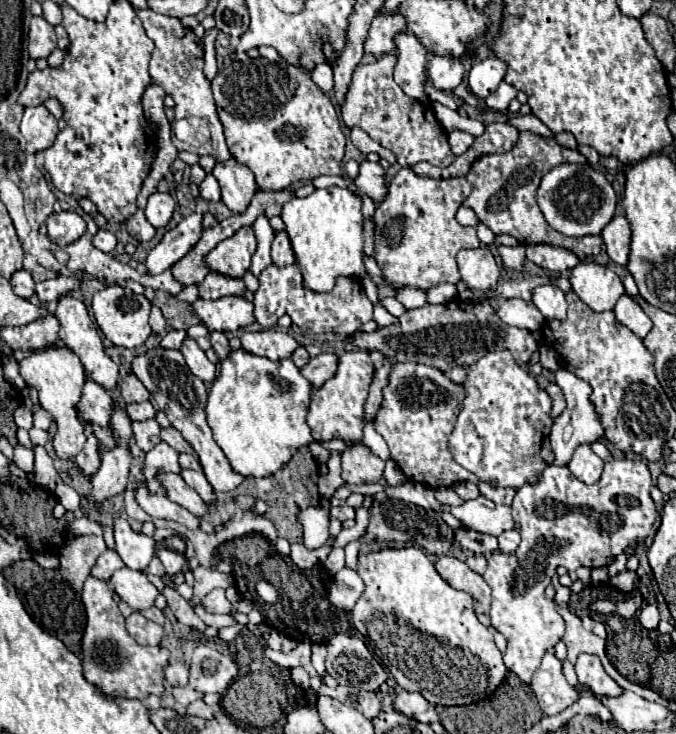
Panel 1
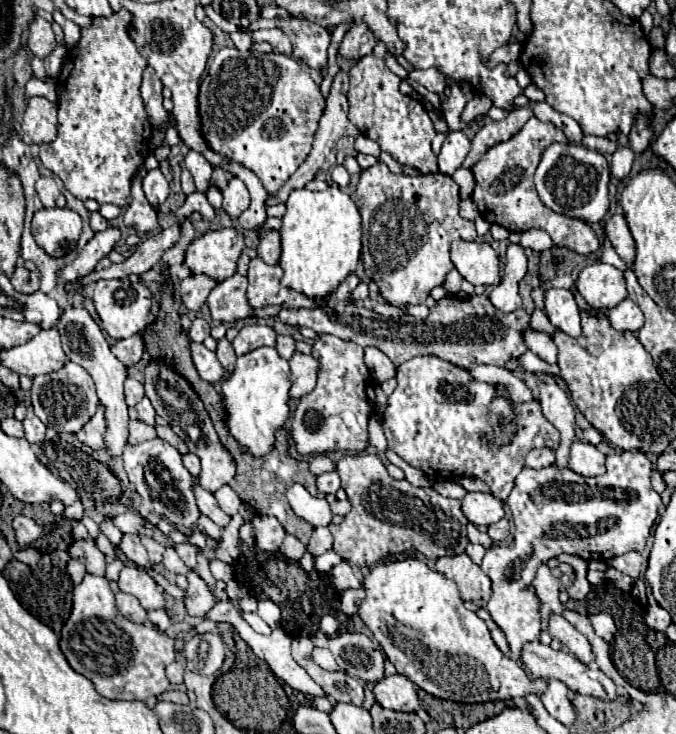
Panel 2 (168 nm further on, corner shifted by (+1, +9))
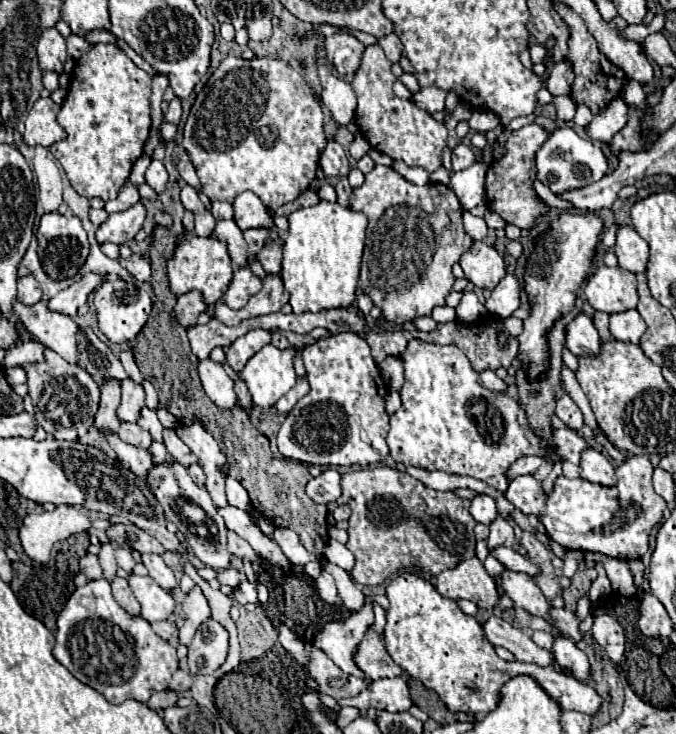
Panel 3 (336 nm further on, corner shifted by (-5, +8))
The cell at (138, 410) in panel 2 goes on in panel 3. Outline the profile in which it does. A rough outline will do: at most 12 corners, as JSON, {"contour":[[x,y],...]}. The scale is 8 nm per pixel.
{"contour":[[144,407],[138,425],[162,441],[162,423],[154,409]]}

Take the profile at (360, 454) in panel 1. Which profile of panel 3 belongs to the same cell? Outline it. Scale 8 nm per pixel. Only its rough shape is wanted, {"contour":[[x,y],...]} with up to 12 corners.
{"contour":[[388,465],[342,475],[352,579],[474,557],[470,501]]}

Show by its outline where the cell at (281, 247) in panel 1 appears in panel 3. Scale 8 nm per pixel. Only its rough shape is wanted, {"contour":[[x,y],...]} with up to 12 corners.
{"contour":[[270,239],[256,259],[266,273],[280,273],[282,245]]}

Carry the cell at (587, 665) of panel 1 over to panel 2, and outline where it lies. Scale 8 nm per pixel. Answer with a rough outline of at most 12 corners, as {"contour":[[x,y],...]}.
{"contour":[[552,614],[548,634],[580,662],[594,666],[590,642],[564,618]]}

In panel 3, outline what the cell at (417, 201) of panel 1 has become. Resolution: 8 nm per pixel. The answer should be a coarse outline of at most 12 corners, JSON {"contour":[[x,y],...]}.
{"contour":[[376,165],[360,289],[390,323],[444,305],[474,239],[442,183]]}

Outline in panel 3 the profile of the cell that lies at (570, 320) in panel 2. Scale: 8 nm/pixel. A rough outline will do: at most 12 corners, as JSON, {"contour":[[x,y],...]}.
{"contour":[[578,313],[566,325],[566,347],[596,355],[600,337],[592,319]]}

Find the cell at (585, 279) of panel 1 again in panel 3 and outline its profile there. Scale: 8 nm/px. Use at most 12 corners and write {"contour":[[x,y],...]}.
{"contour":[[600,263],[584,295],[608,315],[638,305],[636,275]]}

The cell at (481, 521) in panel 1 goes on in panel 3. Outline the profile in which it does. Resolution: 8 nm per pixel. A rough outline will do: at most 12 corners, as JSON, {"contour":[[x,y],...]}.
{"contour":[[476,495],[470,507],[478,523],[490,525],[498,517],[490,495]]}

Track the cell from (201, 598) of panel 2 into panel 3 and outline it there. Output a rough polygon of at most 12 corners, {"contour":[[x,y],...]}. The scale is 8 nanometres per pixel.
{"contour":[[198,585],[182,601],[186,623],[180,643],[188,645],[210,617],[210,605]]}

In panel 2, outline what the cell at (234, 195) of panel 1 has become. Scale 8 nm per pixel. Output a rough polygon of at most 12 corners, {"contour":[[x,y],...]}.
{"contour":[[238,178],[224,188],[222,208],[230,218],[250,206],[248,188]]}

